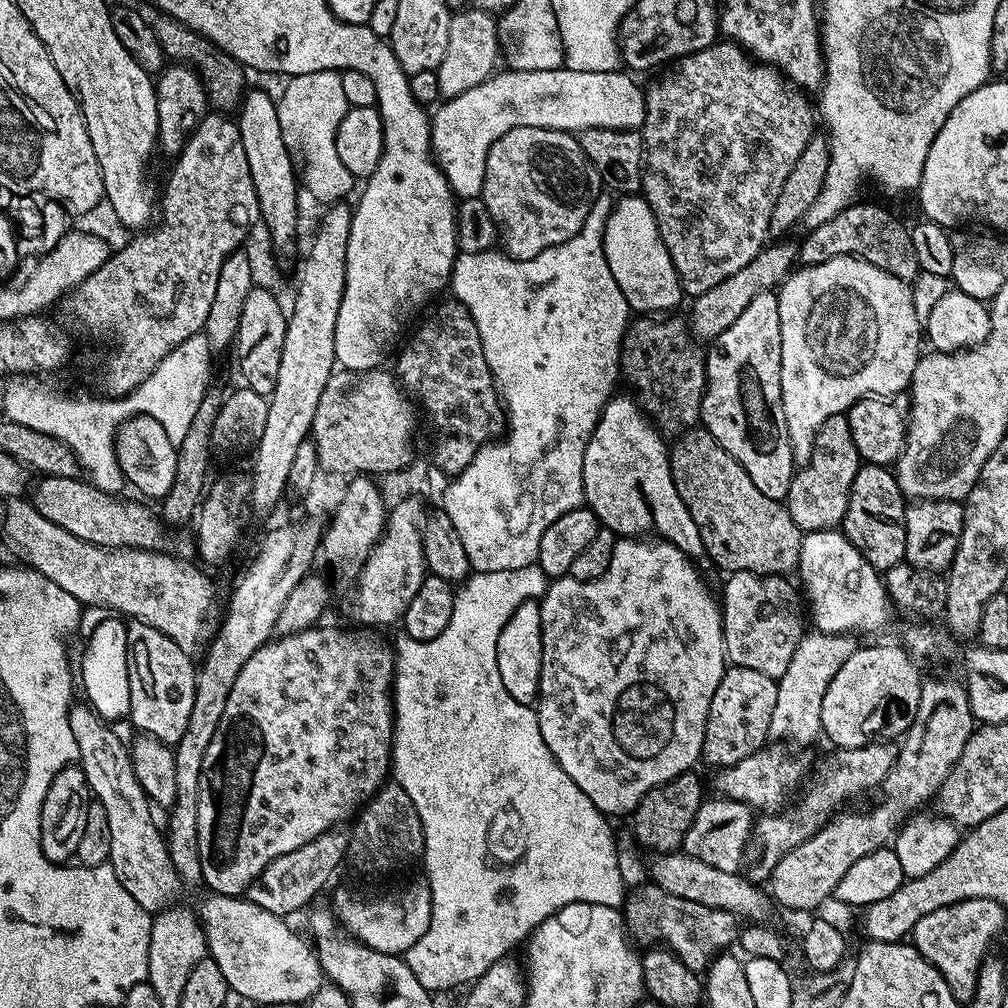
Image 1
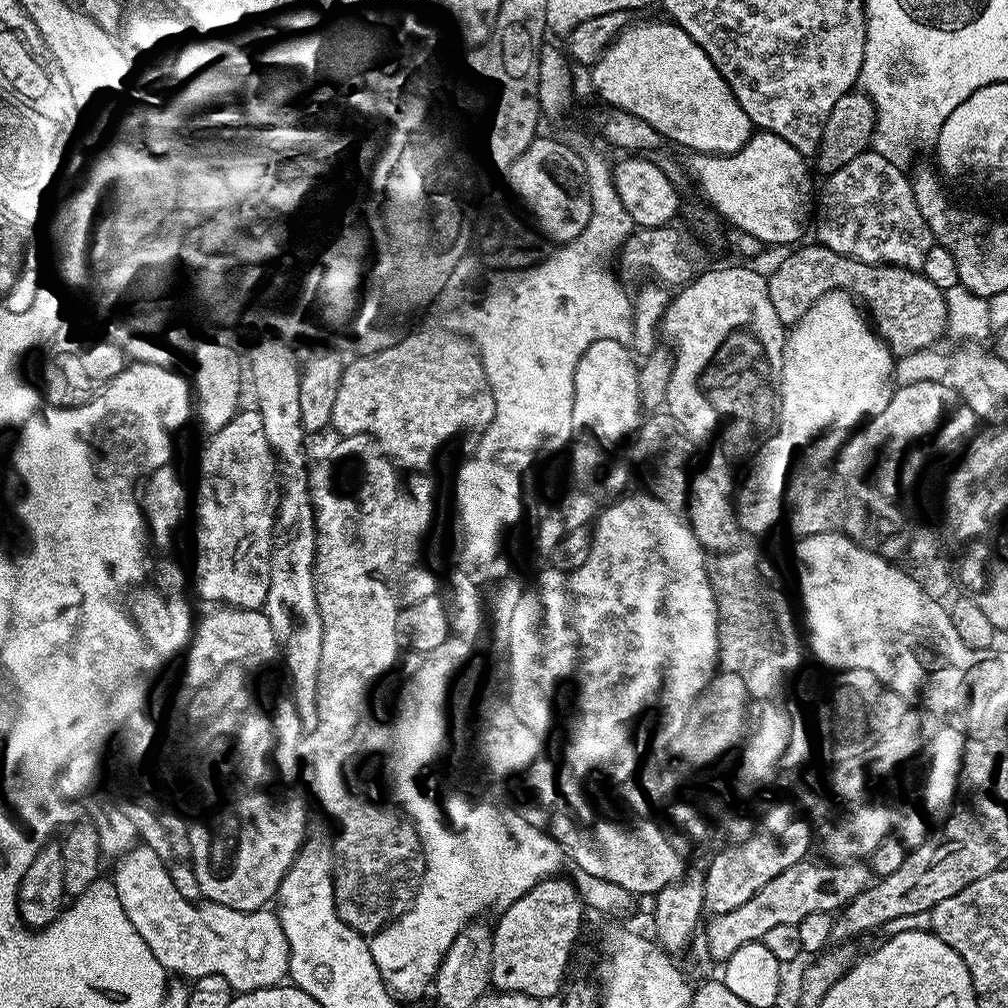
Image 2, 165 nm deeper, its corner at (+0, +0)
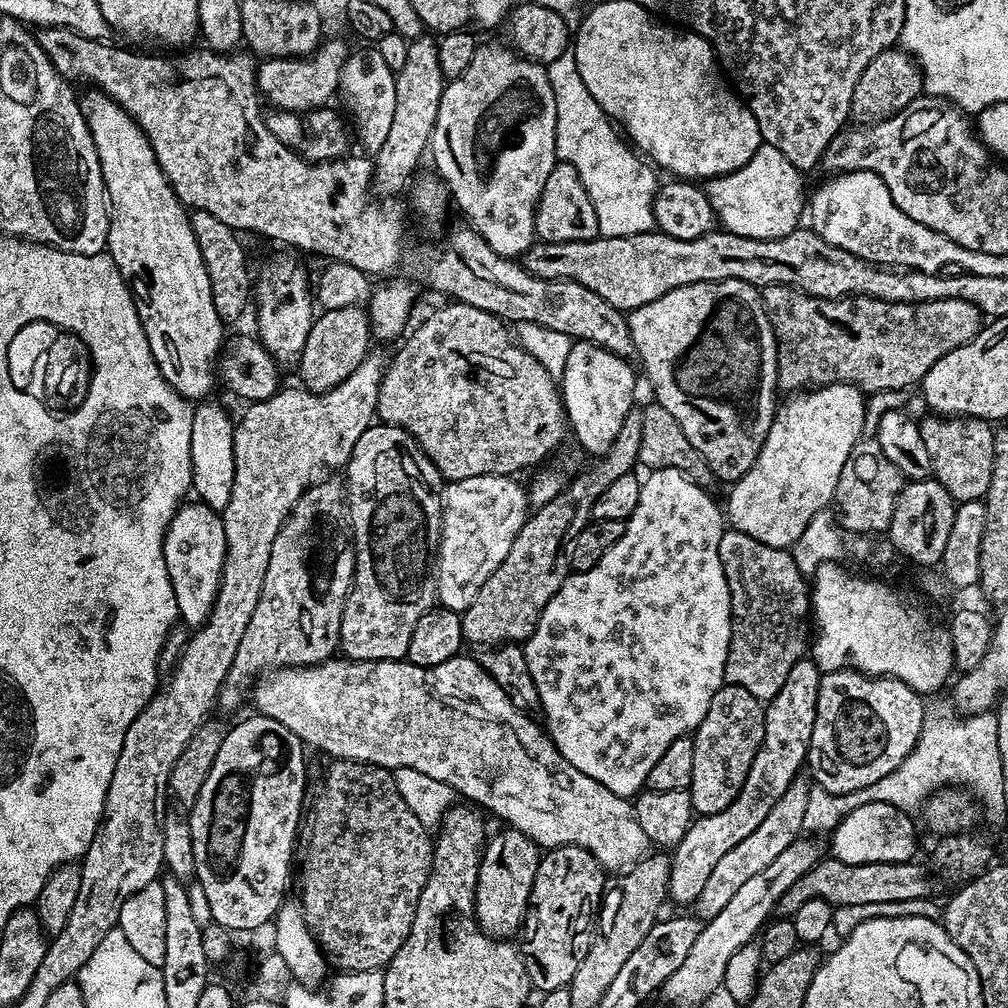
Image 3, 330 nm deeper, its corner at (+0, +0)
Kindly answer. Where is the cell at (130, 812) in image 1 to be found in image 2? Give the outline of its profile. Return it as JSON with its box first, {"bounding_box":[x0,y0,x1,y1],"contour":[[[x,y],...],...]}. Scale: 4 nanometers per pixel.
{"bounding_box":[110,846,288,993],"contour":[[[145,846],[131,848],[115,864],[116,873],[110,879],[116,885],[118,902],[165,973],[182,978],[218,974],[237,993],[272,988],[288,976],[288,943],[275,911],[243,912],[211,902],[191,904],[176,889],[166,861]]]}

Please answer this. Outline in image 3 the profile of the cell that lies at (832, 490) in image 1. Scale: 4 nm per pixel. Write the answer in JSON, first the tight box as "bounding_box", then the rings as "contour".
{"bounding_box":[834,438,905,534],"contour":[[[861,438],[854,446],[854,450],[850,450],[850,458],[846,458],[846,466],[842,466],[842,474],[838,478],[834,508],[838,513],[840,527],[847,532],[857,534],[887,533],[890,517],[894,514],[894,502],[900,491],[903,490],[905,483],[904,476],[898,470],[898,466],[894,466],[894,462],[890,462],[890,458],[886,458],[886,454],[882,454],[882,446],[878,446],[876,439]]]}

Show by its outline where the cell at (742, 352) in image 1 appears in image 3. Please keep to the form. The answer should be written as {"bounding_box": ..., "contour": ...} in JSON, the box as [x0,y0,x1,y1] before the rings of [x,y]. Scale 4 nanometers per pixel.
{"bounding_box":[627,280,778,482],"contour":[[[707,280],[678,286],[646,306],[627,313],[636,356],[648,375],[655,403],[662,405],[686,438],[701,454],[715,479],[735,482],[754,466],[778,407],[776,339],[764,309],[764,297],[755,284],[741,280]]]}

